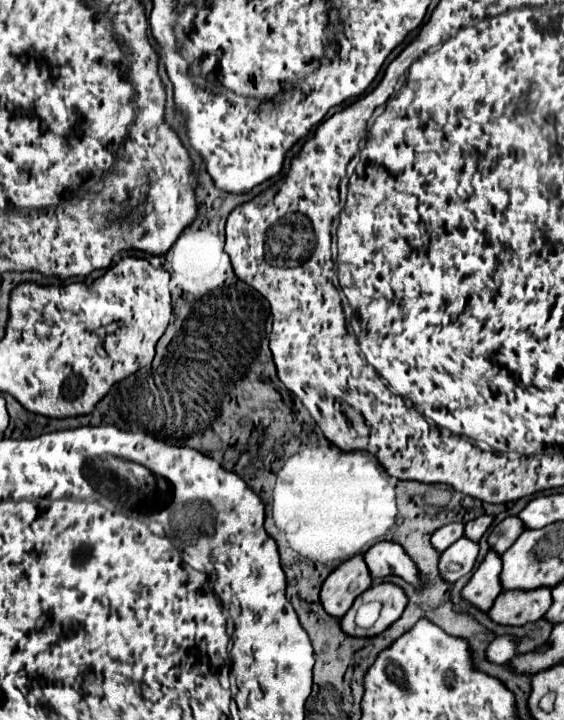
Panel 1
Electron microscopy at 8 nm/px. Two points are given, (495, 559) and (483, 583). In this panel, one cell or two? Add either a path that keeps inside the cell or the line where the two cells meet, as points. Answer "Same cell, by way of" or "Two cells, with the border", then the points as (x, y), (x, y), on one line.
Same cell, by way of (484, 571)

